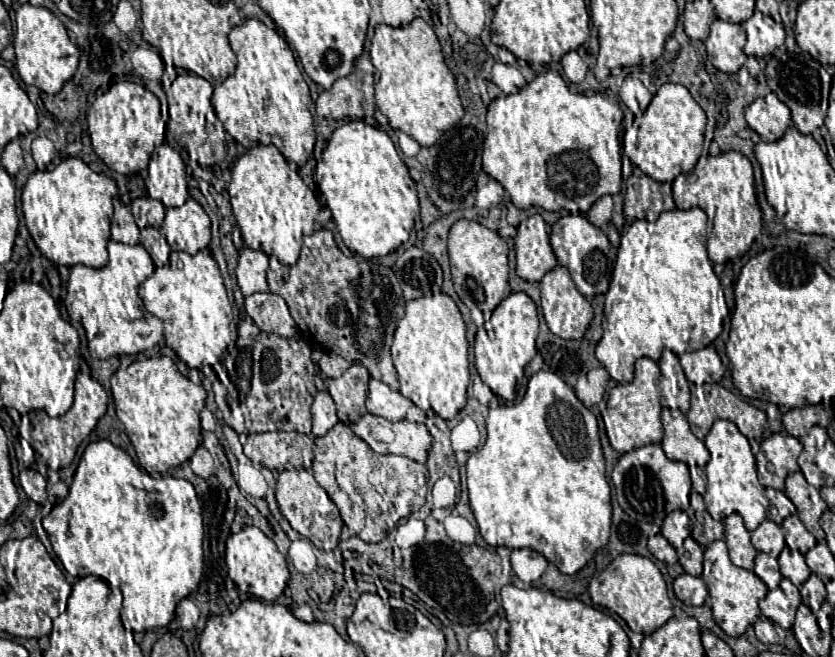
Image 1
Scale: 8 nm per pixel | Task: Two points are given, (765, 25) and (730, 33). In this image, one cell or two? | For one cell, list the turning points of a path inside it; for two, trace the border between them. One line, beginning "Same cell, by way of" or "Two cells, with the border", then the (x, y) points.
Two cells, with the border (742, 23), (743, 28), (746, 32), (746, 44), (744, 47), (744, 51), (748, 57)

